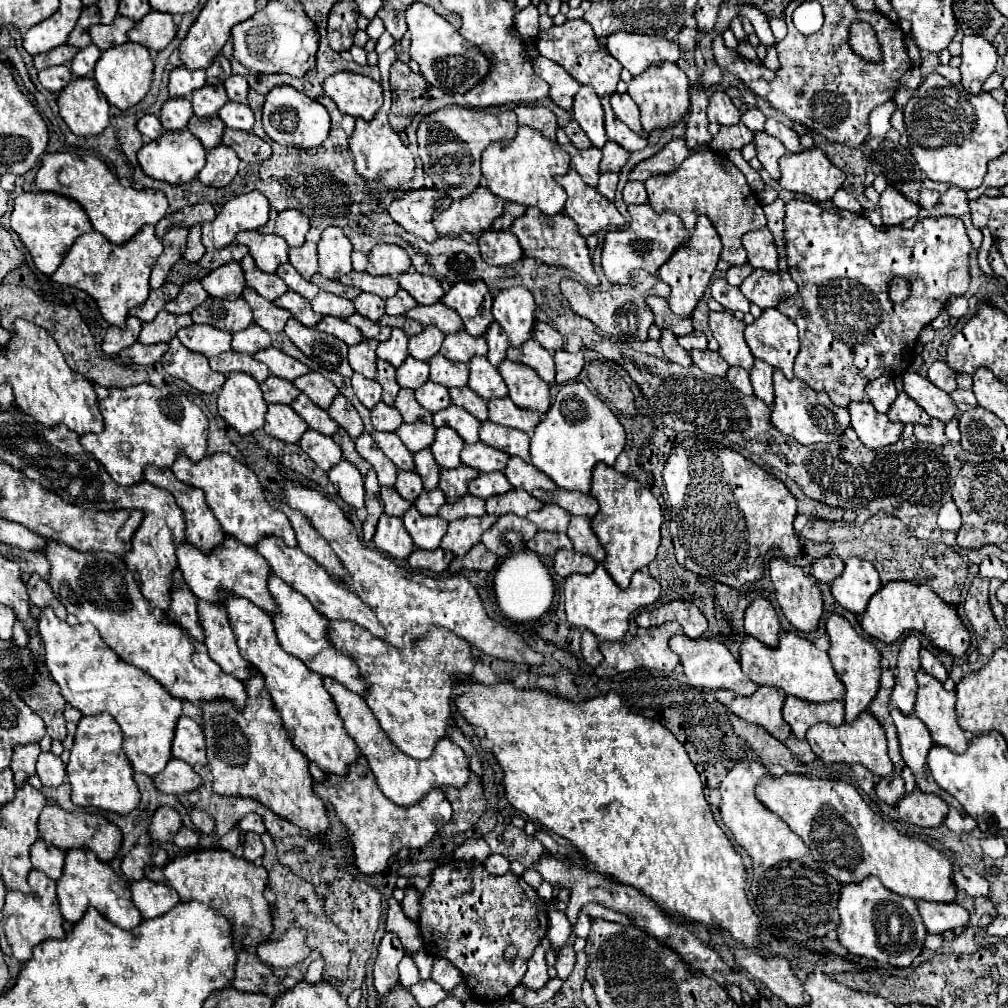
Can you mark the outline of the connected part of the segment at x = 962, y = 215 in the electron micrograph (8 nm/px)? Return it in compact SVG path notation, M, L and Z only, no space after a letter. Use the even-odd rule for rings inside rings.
M950 187L946 193L942 193L940 203L936 205L936 209L932 209L932 211L920 209L918 217L905 221L901 227L910 229L917 221L925 217L944 217L944 215L952 215L952 217L958 217L958 219L964 221L967 232L971 233L972 245L978 251L983 241L983 235L981 231L972 224L970 209L968 209L968 199L966 199L966 191L956 189L956 187Z

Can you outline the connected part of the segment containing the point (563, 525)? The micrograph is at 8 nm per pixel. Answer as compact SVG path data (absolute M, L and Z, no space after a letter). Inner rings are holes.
M546 503L540 511L528 513L526 519L530 519L538 527L538 531L558 531L558 533L564 533L568 529L568 523L570 523L570 513L564 511L558 505Z

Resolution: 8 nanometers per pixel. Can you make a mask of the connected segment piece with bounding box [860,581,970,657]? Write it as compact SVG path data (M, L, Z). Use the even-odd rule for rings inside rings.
M900 581L884 585L876 595L872 595L872 601L868 603L868 609L860 619L860 625L870 637L880 639L888 645L896 643L910 631L920 631L922 635L930 637L938 649L950 653L952 657L962 657L970 647L970 633L966 631L958 613L948 603L940 601L940 597L930 587L914 583Z

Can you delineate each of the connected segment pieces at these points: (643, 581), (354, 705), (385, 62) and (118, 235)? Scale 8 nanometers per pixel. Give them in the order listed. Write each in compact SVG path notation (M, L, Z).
M598 563L596 571L592 575L572 575L564 583L564 605L566 605L566 619L574 627L586 627L592 631L598 639L606 641L618 641L628 631L628 619L632 613L652 605L660 595L660 585L646 573L636 571L632 575L630 587L620 589L612 577L606 573L604 565Z
M328 677L324 679L324 687L332 695L332 699L336 701L338 713L340 713L340 717L344 721L344 727L346 727L348 735L356 741L356 745L360 747L360 751L368 759L368 763L372 767L372 773L374 773L374 777L378 781L378 787L396 805L404 805L404 807L414 805L426 793L430 793L432 787L438 787L438 789L456 787L456 789L460 789L460 787L464 787L468 783L468 777L470 777L470 759L448 737L442 739L436 745L436 749L434 749L434 753L432 753L430 759L426 759L426 761L412 759L412 757L408 757L408 755L404 755L402 751L396 749L396 745L382 731L378 719L374 717L374 713L370 711L370 707L366 705L366 701L360 695L344 689L344 685L340 685L340 683L336 683L336 681L328 679Z
M394 48L378 55L381 85L384 89L382 109L376 113L376 117L372 121L356 119L356 129L350 137L350 151L354 153L354 169L372 185L372 187L368 187L368 193L374 197L384 197L388 191L402 189L402 183L408 183L414 177L414 157L412 157L410 149L402 145L398 133L394 133L388 123L388 112L392 104L389 71L392 63L397 60L396 55Z
M48 153L40 163L34 183L38 191L58 193L80 203L92 227L114 245L128 243L144 225L156 225L168 209L168 199L164 193L154 189L134 191L132 187L120 185L118 177L106 167L106 163L92 155L76 159L76 155L70 153Z

